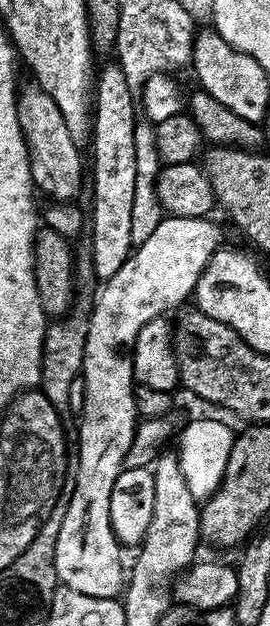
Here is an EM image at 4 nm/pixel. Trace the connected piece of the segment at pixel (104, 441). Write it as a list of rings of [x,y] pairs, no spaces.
[[[165,216],[162,217],[159,226],[155,228],[154,233],[147,238],[147,240],[139,244],[133,252],[130,253],[130,256],[119,268],[118,273],[113,274],[112,278],[104,281],[99,287],[100,290],[97,294],[95,304],[90,309],[88,313],[89,322],[87,330],[87,338],[84,340],[84,356],[83,362],[81,363],[81,375],[80,377],[83,380],[84,384],[84,394],[83,394],[83,404],[79,409],[79,415],[81,415],[81,420],[79,422],[79,446],[77,448],[77,464],[75,466],[75,476],[73,478],[73,488],[65,504],[65,510],[63,514],[62,525],[59,528],[59,535],[55,540],[55,572],[57,576],[57,581],[60,585],[65,587],[72,588],[76,592],[81,592],[87,596],[95,596],[95,598],[114,598],[116,599],[123,590],[125,584],[125,569],[123,570],[123,560],[121,558],[121,551],[123,551],[122,545],[117,539],[116,535],[112,530],[112,524],[110,522],[110,502],[112,488],[116,482],[116,478],[121,473],[124,465],[124,460],[126,454],[132,446],[134,440],[135,427],[139,422],[139,417],[137,414],[137,404],[134,402],[134,391],[135,391],[135,381],[133,378],[133,361],[132,361],[132,351],[130,348],[139,334],[139,330],[143,328],[149,321],[153,321],[166,315],[167,311],[174,311],[178,309],[183,303],[186,303],[187,296],[189,297],[194,293],[196,289],[199,274],[202,273],[202,270],[205,269],[207,262],[210,257],[213,256],[213,253],[217,251],[220,242],[219,241],[219,228],[218,226],[211,222],[212,219],[208,217],[199,217],[199,216]]]

